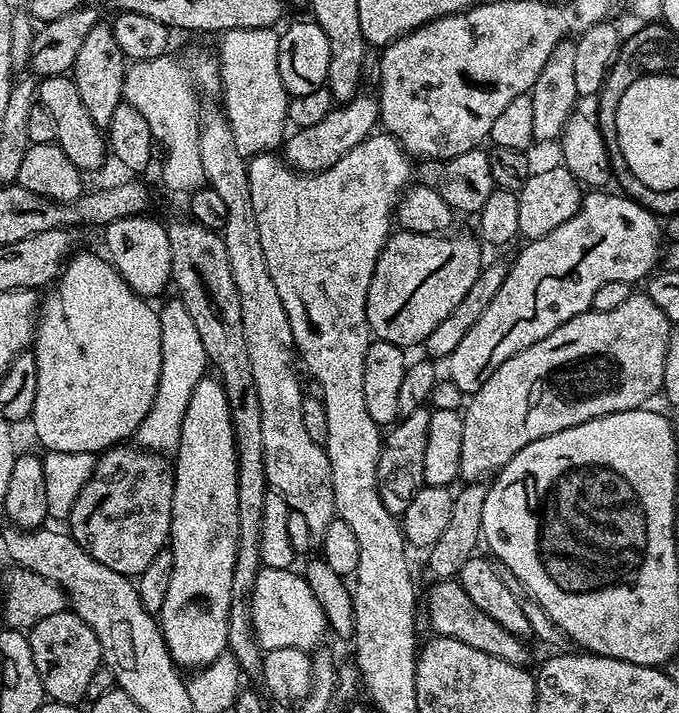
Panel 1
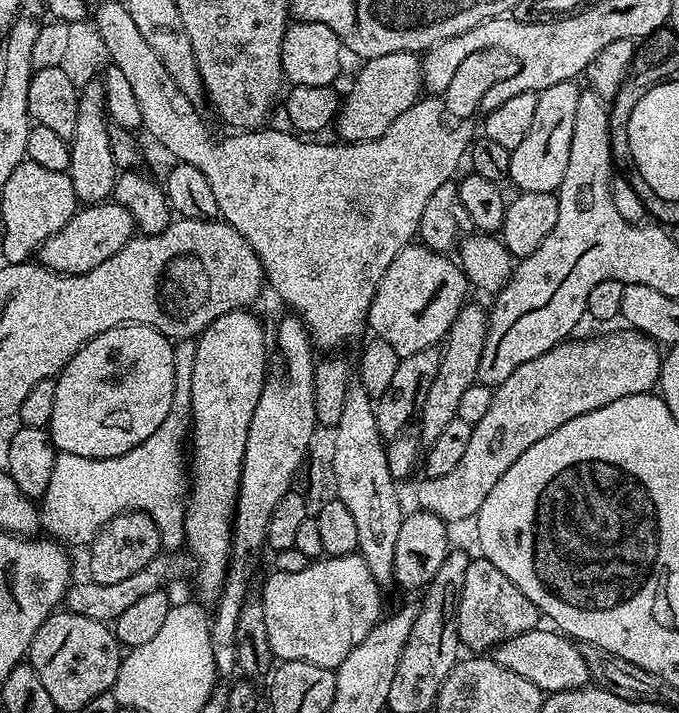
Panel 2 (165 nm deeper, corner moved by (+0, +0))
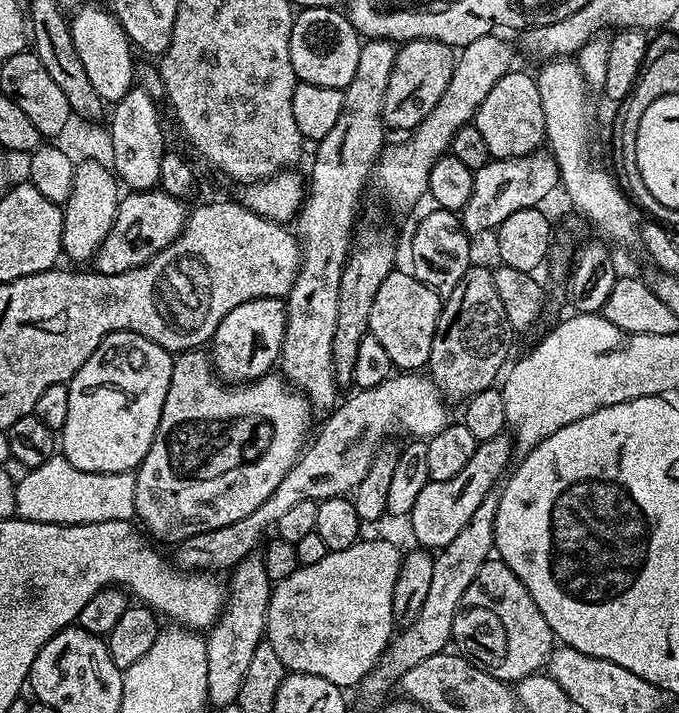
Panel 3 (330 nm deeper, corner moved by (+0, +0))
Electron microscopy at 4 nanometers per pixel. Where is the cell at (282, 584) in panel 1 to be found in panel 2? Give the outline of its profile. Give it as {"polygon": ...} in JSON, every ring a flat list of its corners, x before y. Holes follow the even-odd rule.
{"polygon":[[359,554,321,558,308,563,306,570,273,571,271,575,258,598,266,614,270,650,277,661,305,660,334,670,382,618,382,586]]}

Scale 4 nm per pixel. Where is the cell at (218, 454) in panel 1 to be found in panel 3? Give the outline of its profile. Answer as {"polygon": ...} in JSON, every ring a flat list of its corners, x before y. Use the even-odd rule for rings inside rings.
{"polygon":[[255,300,242,302,214,330,210,341,212,366,220,379,232,386,247,385,249,380,257,380,269,375,277,367,282,350,282,338,286,334,286,304,279,300]]}

